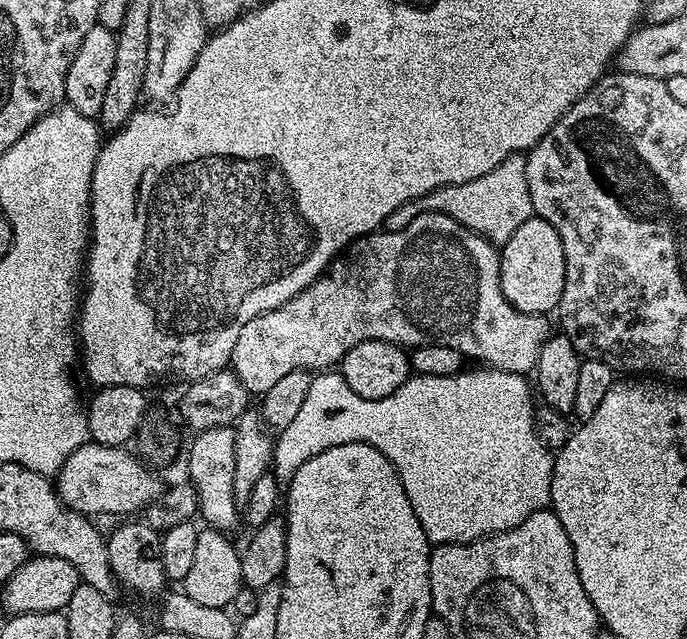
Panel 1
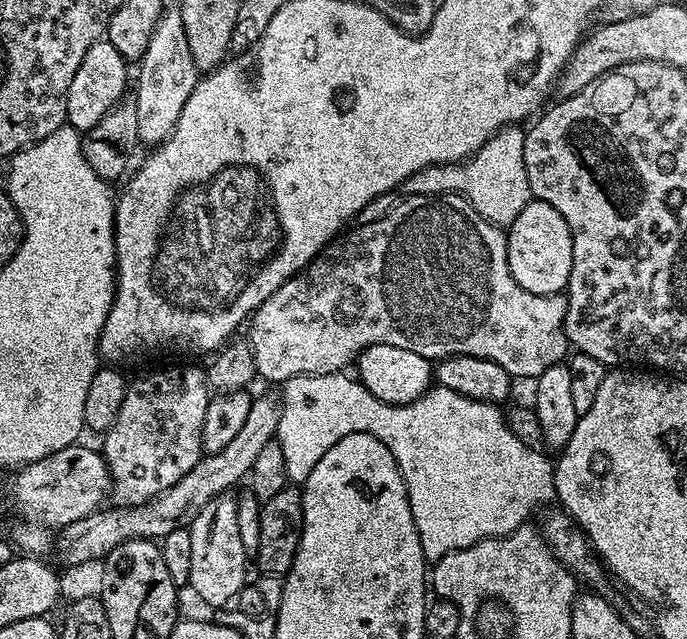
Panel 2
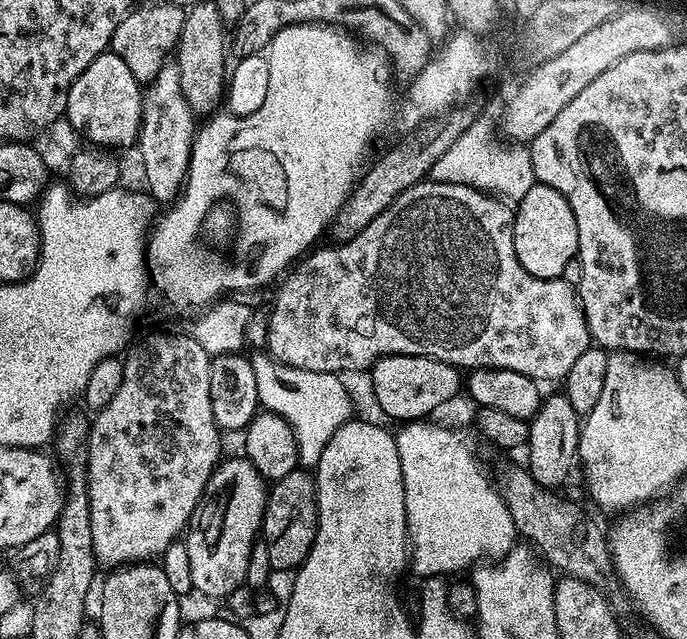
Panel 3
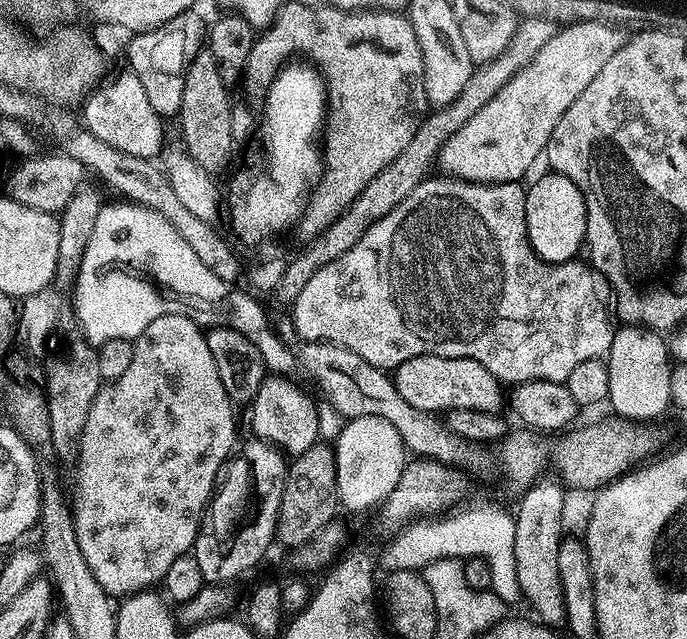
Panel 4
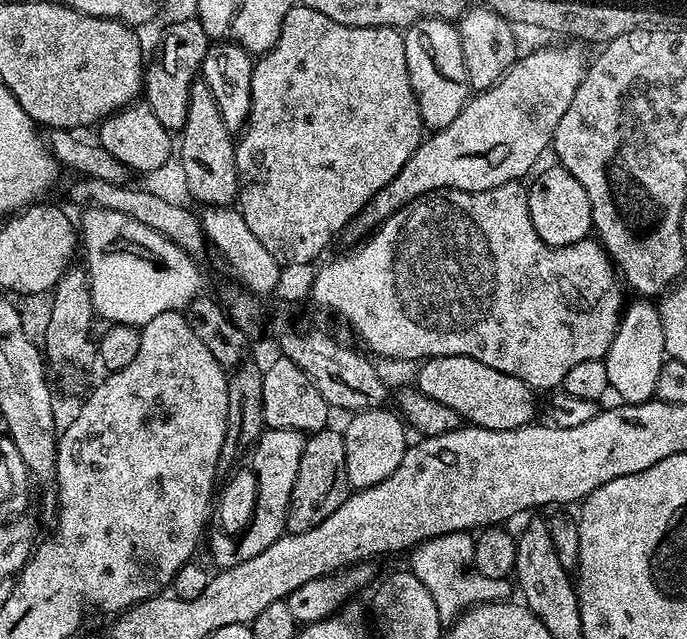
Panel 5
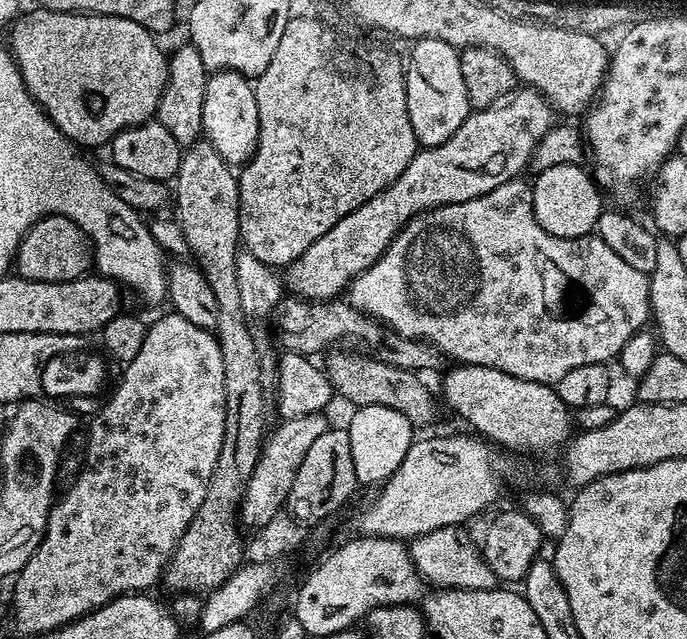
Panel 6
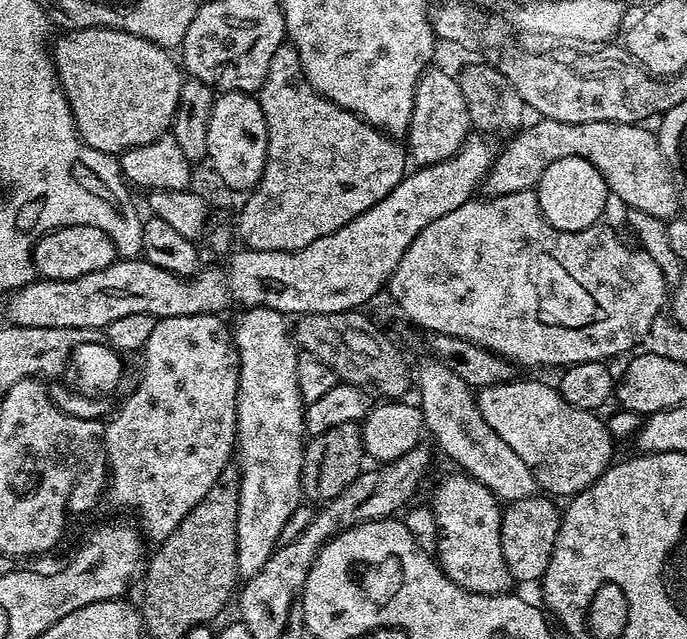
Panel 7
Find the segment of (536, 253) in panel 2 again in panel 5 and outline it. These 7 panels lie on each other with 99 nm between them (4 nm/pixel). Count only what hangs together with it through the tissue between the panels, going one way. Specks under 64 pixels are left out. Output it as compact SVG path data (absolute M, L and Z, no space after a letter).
M555 167L546 169L533 184L527 185L528 205L538 238L552 248L565 248L579 240L589 239L593 231L592 207L582 182L578 182L578 178L564 167Z

